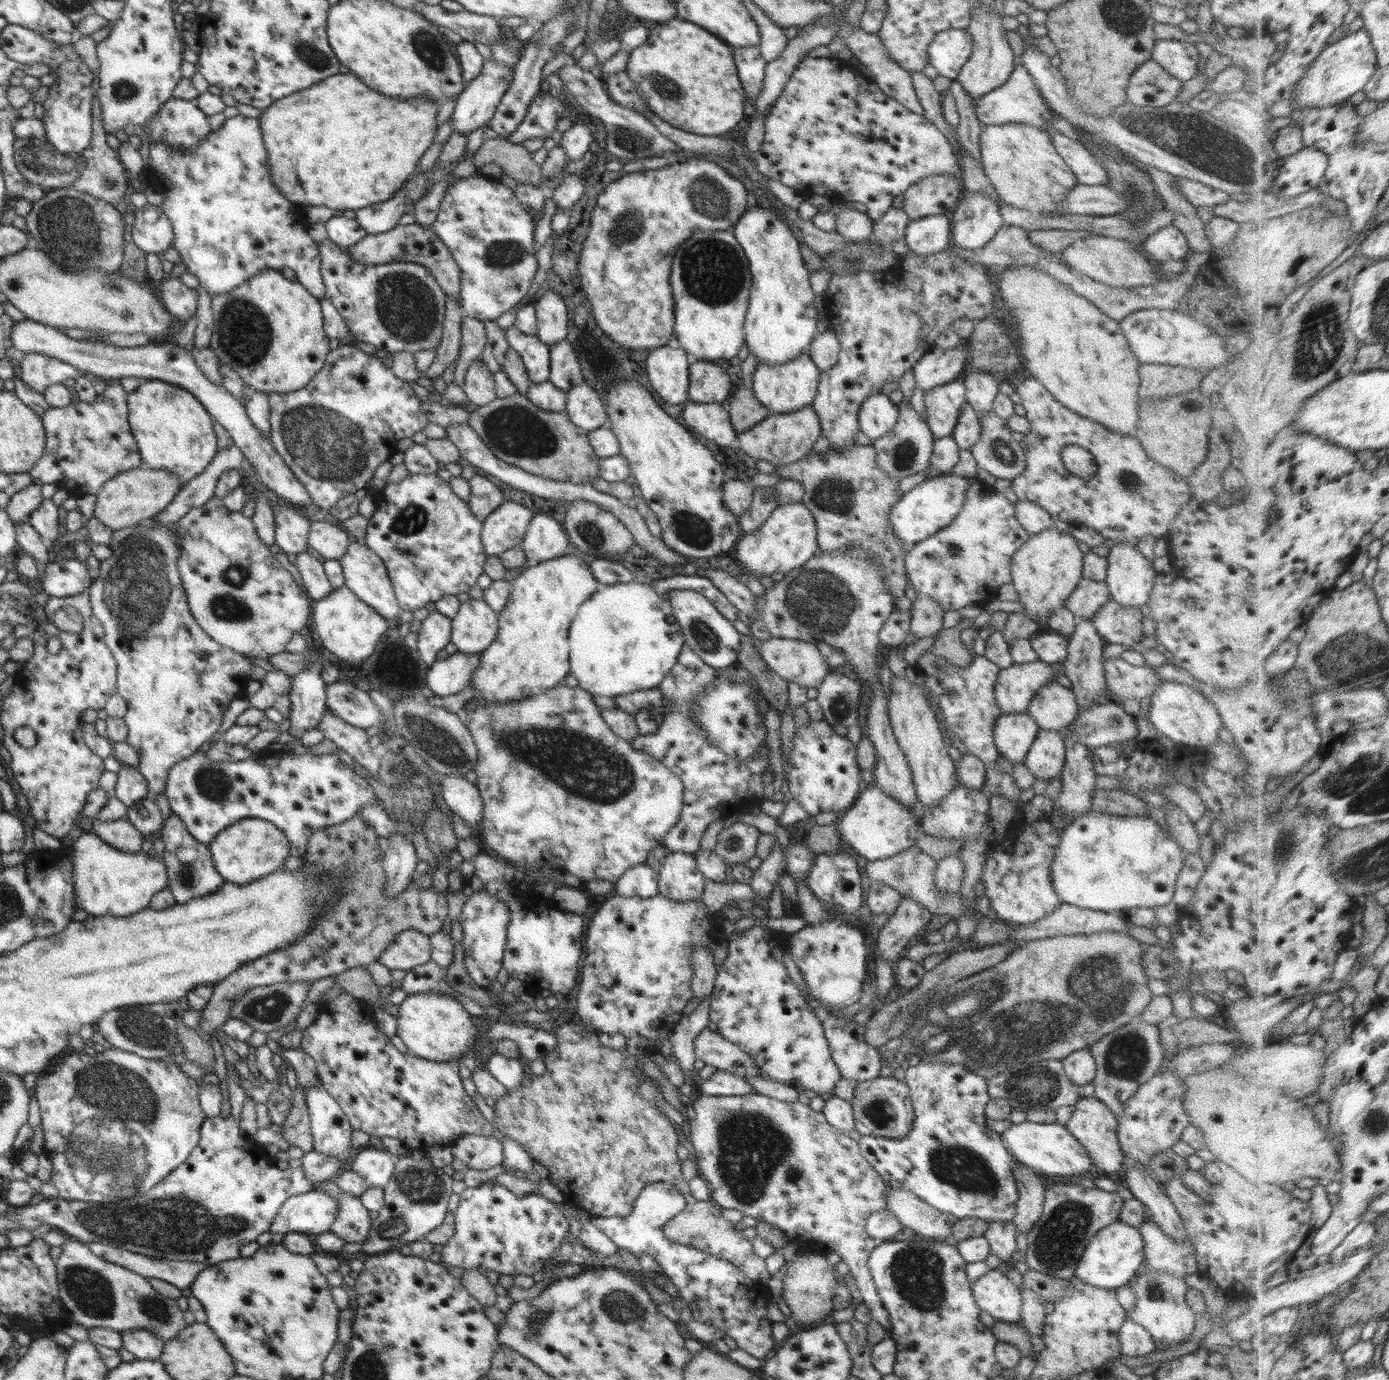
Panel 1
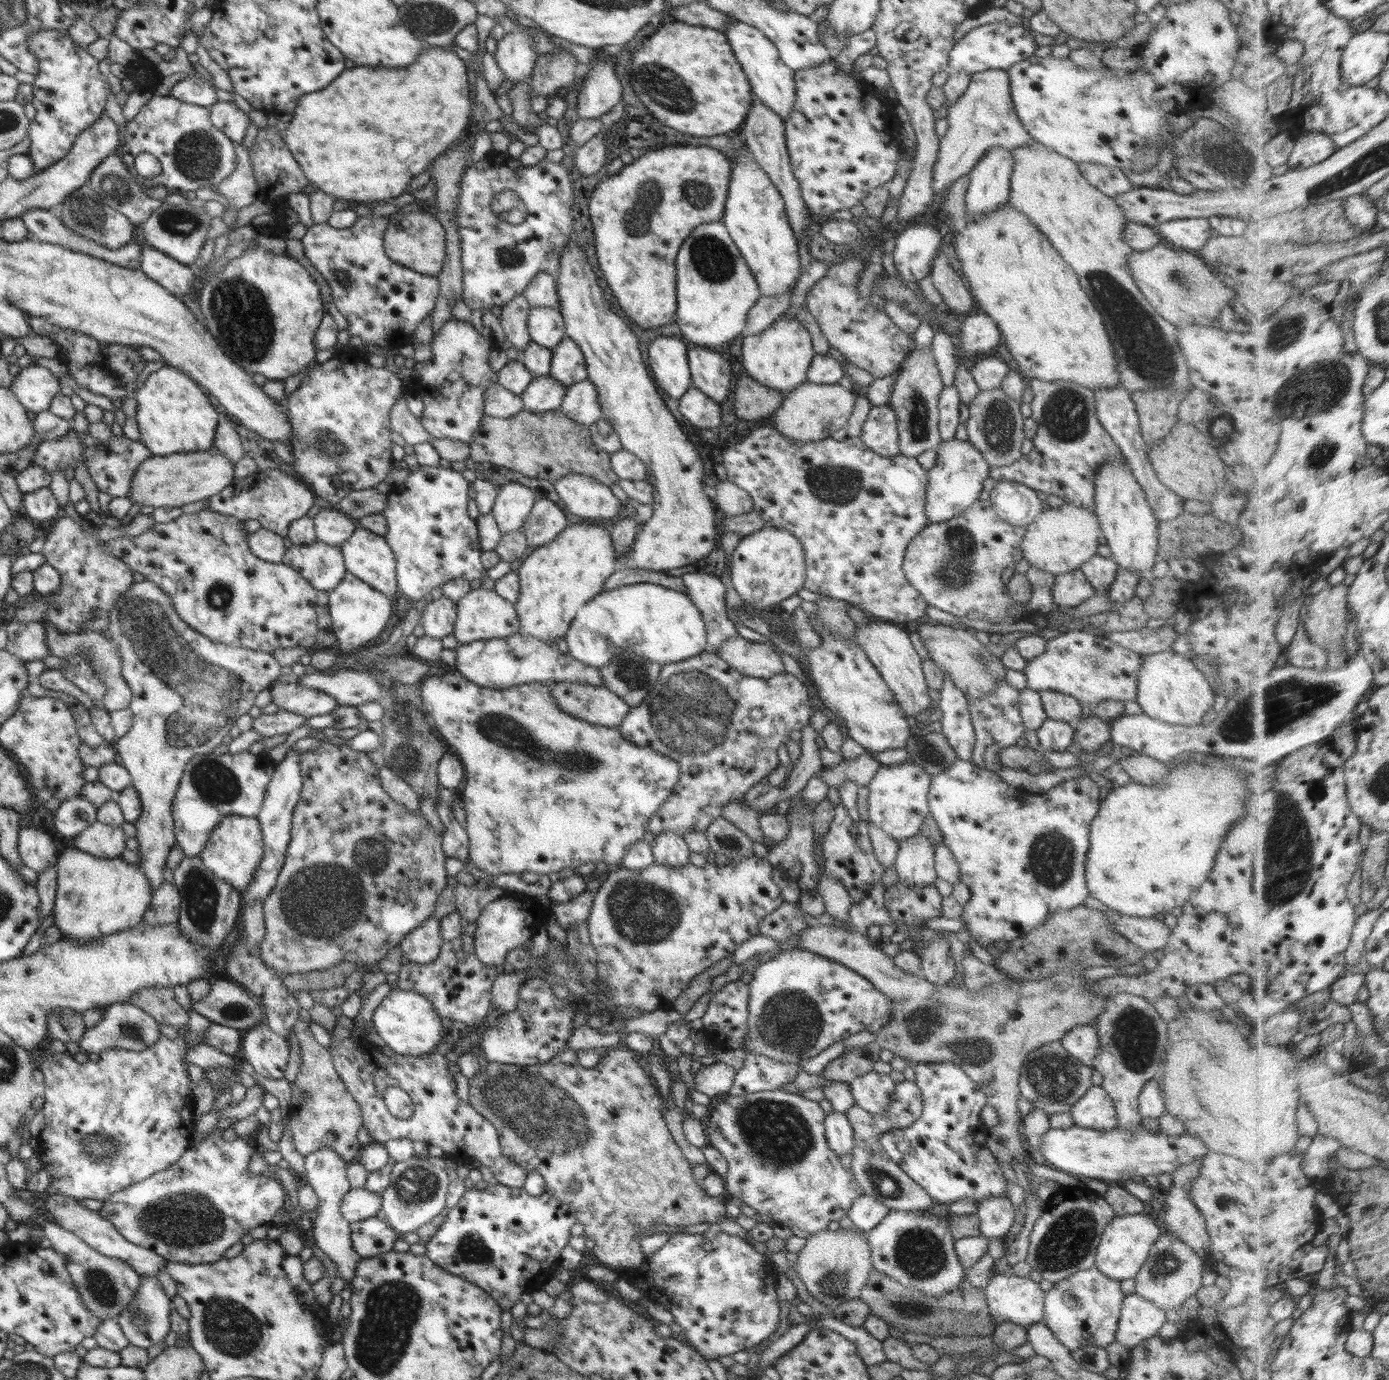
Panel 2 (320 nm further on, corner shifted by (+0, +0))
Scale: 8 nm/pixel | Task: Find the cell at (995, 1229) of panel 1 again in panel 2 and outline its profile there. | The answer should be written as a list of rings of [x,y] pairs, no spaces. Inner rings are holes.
[[[990,1197],[977,1204],[979,1229],[986,1238],[1008,1237],[1016,1209],[1008,1197]]]

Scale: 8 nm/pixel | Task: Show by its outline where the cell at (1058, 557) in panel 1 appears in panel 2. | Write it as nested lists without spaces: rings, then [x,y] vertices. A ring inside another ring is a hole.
[[[1064,503],[1060,508],[1045,506],[1043,511],[1026,526],[1020,550],[1031,567],[1054,576],[1079,569],[1097,554],[1101,528],[1096,513],[1075,504]]]

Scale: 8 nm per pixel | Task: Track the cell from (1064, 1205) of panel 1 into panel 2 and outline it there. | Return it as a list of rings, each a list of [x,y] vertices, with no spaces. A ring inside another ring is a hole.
[[[1085,1186],[1061,1187],[1034,1223],[1029,1235],[1026,1262],[1039,1270],[1044,1280],[1057,1283],[1079,1270],[1095,1266],[1095,1254],[1105,1226],[1116,1216],[1100,1194]]]

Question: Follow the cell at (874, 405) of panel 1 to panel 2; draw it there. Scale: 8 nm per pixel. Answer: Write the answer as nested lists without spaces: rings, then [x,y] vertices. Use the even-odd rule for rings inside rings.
[[[888,405],[872,408],[862,427],[862,443],[876,454],[885,458],[900,455],[898,448],[898,428],[894,410]]]

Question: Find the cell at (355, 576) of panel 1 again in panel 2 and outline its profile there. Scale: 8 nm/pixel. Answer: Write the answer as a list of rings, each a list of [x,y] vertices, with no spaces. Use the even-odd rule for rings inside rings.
[[[356,527],[352,536],[339,548],[347,572],[360,577],[388,598],[398,597],[396,560],[383,536]]]

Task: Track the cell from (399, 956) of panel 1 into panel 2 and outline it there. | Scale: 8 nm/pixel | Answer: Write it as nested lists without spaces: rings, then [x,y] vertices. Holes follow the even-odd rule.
[[[430,917],[420,927],[408,932],[397,947],[405,962],[426,965],[436,960],[442,946],[439,921]]]

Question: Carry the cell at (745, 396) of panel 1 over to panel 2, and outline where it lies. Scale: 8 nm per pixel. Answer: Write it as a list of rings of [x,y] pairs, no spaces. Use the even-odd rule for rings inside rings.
[[[743,372],[734,388],[734,412],[740,420],[759,421],[770,418],[782,405],[785,394],[774,387],[760,384],[754,377]]]

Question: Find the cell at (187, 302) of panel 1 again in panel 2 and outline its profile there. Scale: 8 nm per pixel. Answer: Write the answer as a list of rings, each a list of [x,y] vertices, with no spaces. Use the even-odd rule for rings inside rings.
[[[146,244],[141,245],[141,269],[148,278],[155,280],[160,286],[167,288],[167,292],[180,299],[190,292],[197,273],[193,267]]]

